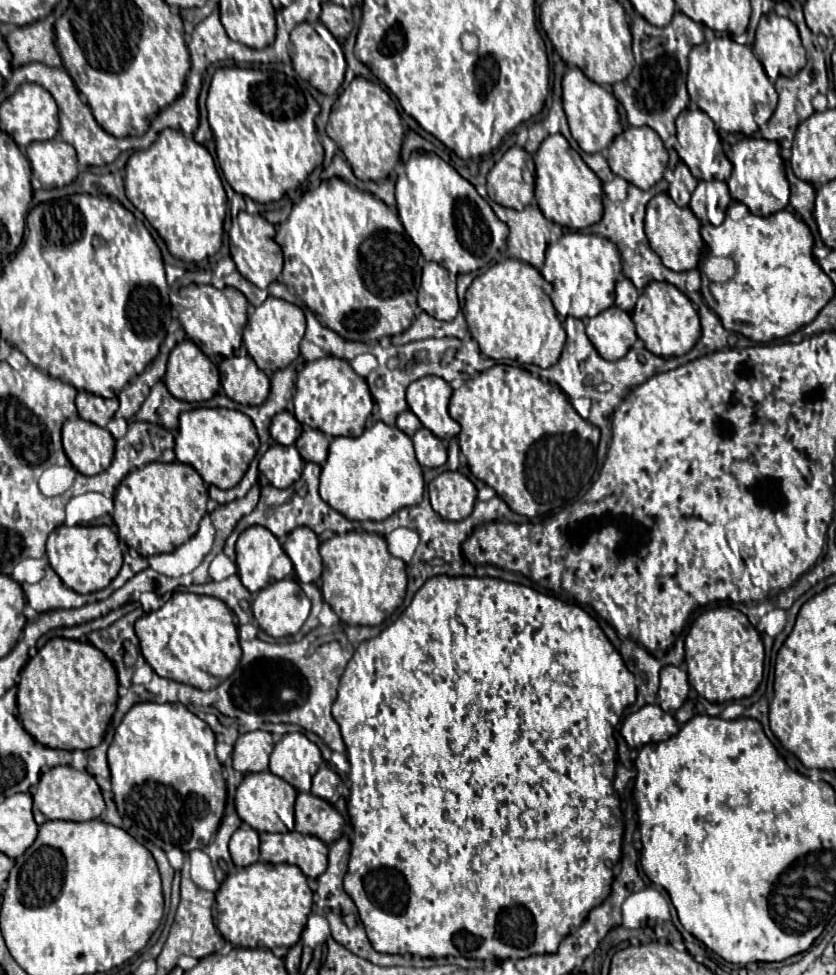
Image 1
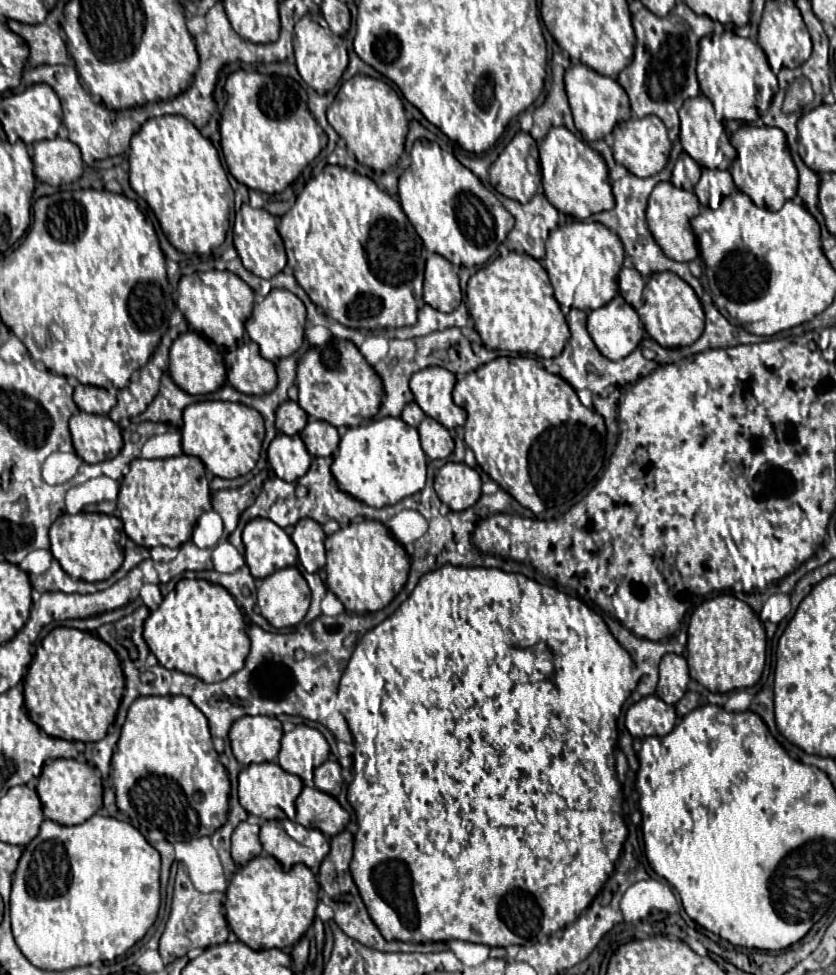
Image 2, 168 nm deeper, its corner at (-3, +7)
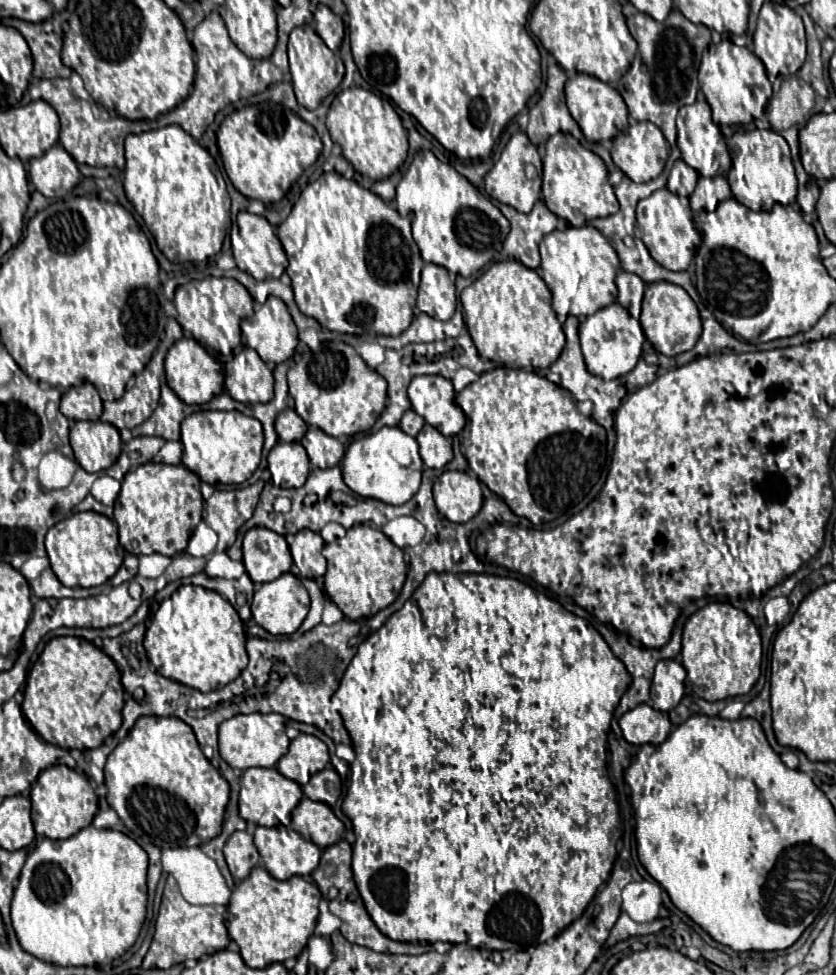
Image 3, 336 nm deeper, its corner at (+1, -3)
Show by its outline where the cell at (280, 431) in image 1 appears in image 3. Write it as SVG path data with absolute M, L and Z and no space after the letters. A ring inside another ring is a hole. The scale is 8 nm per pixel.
M285 408L275 420L275 432L281 442L297 442L307 432L307 424L293 408Z

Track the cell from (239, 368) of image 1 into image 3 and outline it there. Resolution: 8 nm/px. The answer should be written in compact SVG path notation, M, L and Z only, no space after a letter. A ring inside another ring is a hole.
M243 348L239 356L235 356L227 366L225 366L225 390L229 396L237 402L243 404L259 404L259 402L269 402L273 398L273 374L267 368L267 364L255 354L251 348Z

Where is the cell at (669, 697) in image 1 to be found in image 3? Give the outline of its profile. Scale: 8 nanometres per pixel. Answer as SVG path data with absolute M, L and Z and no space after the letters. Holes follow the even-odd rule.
M661 660L655 666L653 686L651 686L651 706L661 712L675 708L685 692L685 670L675 660Z

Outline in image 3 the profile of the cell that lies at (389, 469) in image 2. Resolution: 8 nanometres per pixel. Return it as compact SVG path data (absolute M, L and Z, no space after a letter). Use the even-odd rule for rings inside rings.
M399 426L381 428L375 434L367 434L359 440L353 440L343 456L341 472L345 484L363 498L381 500L391 506L401 506L409 502L421 484L423 460L419 456L417 440L405 434Z

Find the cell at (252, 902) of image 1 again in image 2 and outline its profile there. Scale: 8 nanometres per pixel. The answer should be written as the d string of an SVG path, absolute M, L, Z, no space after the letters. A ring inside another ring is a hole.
M257 856L241 866L225 894L225 916L237 938L253 950L291 948L313 924L319 902L319 884L305 864L295 864L289 872L273 856Z

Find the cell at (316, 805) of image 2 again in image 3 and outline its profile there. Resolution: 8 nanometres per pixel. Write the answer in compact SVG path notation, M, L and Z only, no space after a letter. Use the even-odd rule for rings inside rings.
M303 798L291 814L291 828L319 848L333 846L343 838L343 822L323 802Z

